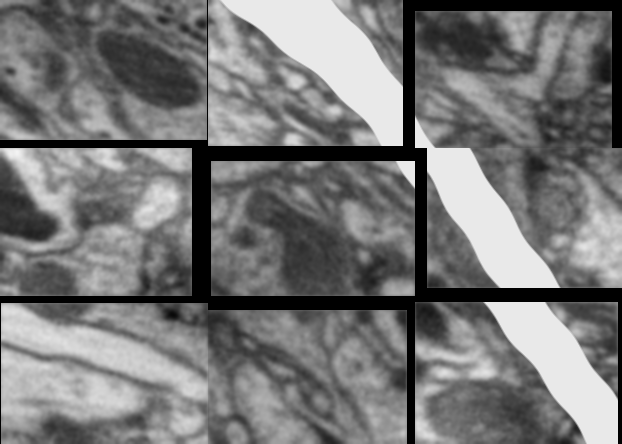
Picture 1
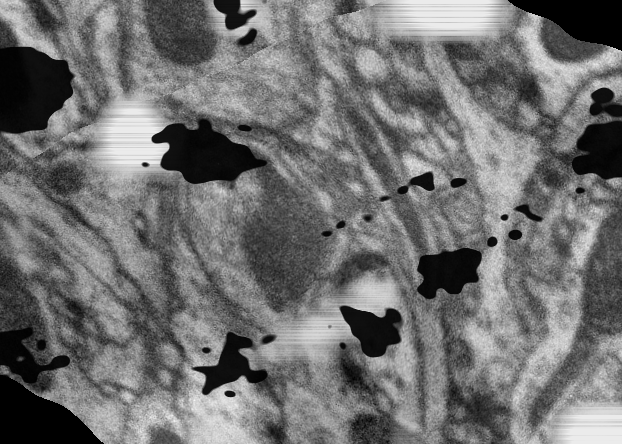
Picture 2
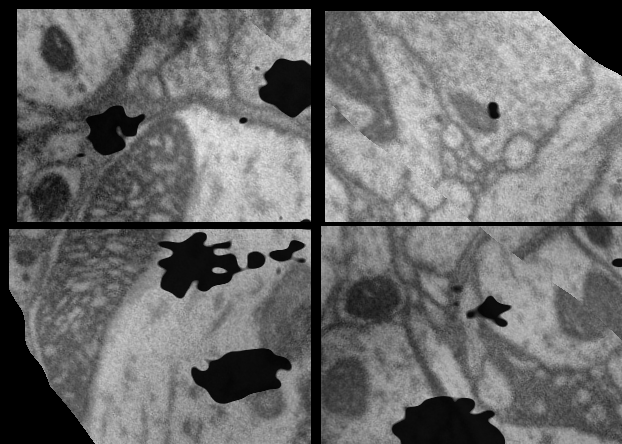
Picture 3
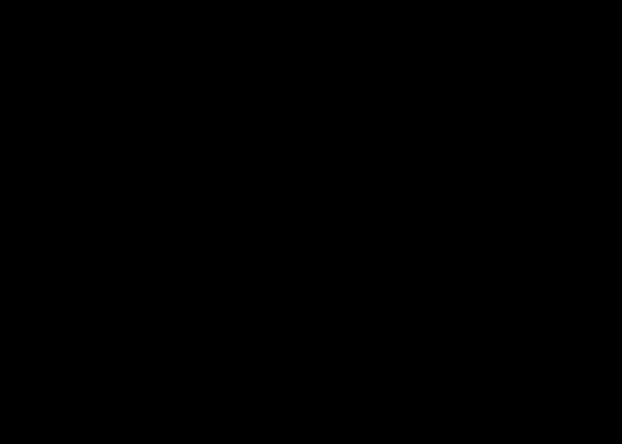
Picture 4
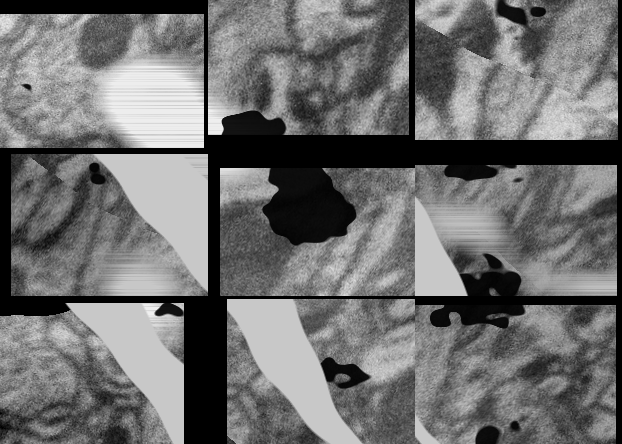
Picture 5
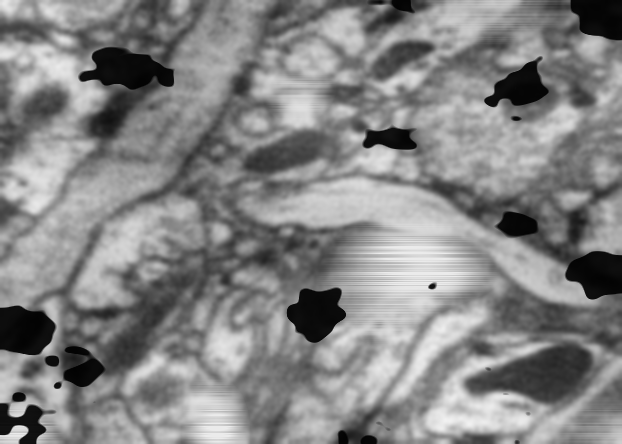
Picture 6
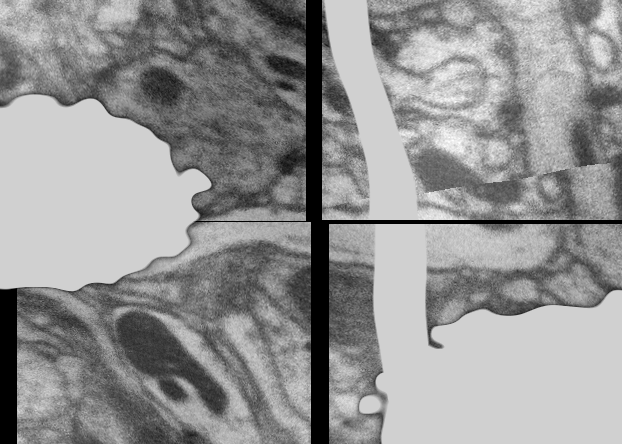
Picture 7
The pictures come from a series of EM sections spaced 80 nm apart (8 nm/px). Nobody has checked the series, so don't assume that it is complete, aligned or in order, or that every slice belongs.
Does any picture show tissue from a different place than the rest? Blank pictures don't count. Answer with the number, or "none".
3

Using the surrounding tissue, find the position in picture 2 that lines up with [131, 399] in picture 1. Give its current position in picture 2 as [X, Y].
[76, 284]

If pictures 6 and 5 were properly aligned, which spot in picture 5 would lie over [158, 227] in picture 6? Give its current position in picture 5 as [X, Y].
[576, 111]

